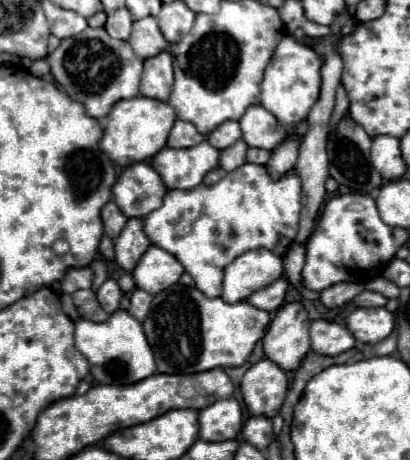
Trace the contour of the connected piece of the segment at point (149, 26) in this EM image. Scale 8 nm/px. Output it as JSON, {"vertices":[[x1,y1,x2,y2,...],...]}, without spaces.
{"vertices":[[144,17,140,21,134,21,134,29,132,29,132,35,130,35,128,43,132,45,134,53,140,59,154,57,154,55,168,49,168,41,160,33,156,17]]}

